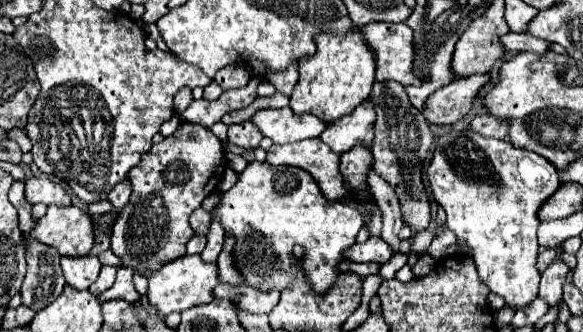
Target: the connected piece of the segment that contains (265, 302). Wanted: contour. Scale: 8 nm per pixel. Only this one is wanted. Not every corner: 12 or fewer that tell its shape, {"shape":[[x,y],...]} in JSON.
{"shape":[[249,285],[213,287],[217,299],[233,301],[241,311],[267,315],[279,293],[261,293]]}

